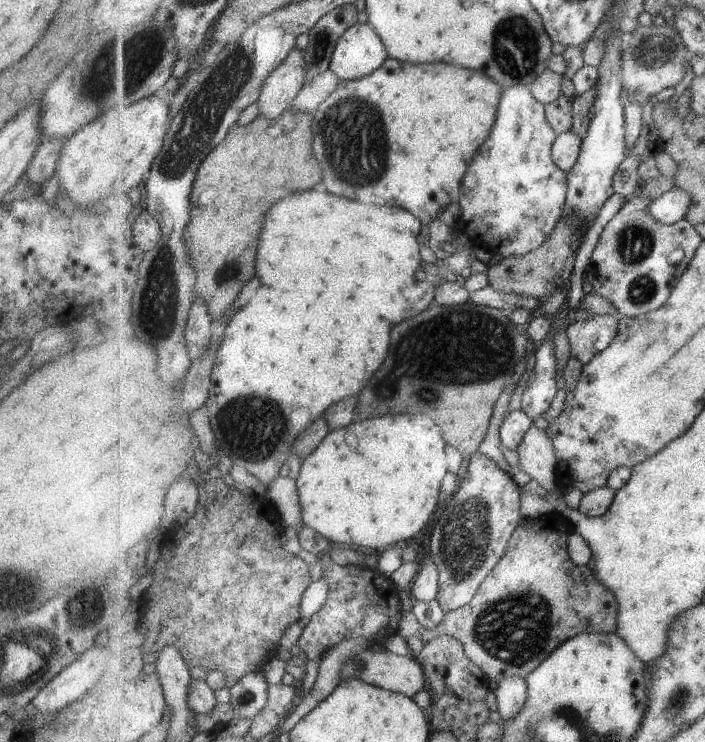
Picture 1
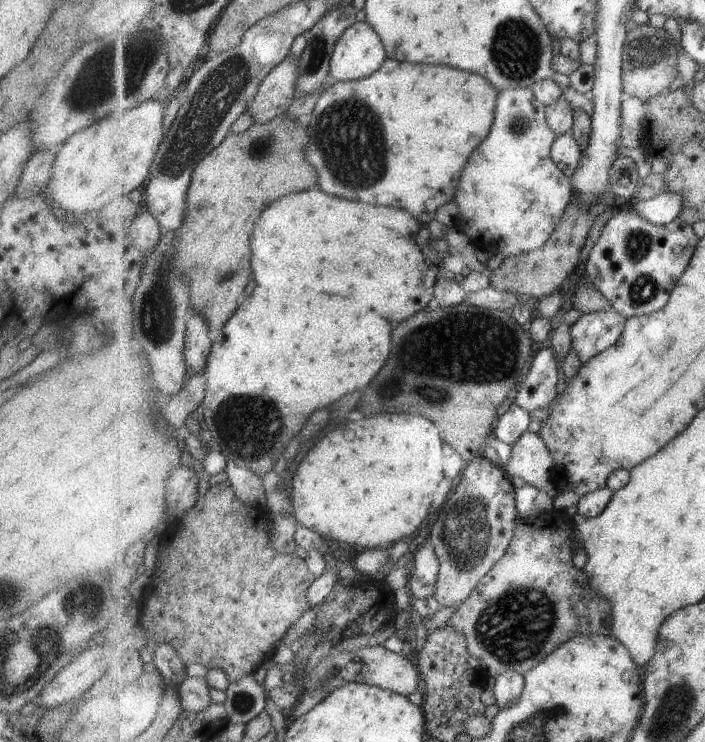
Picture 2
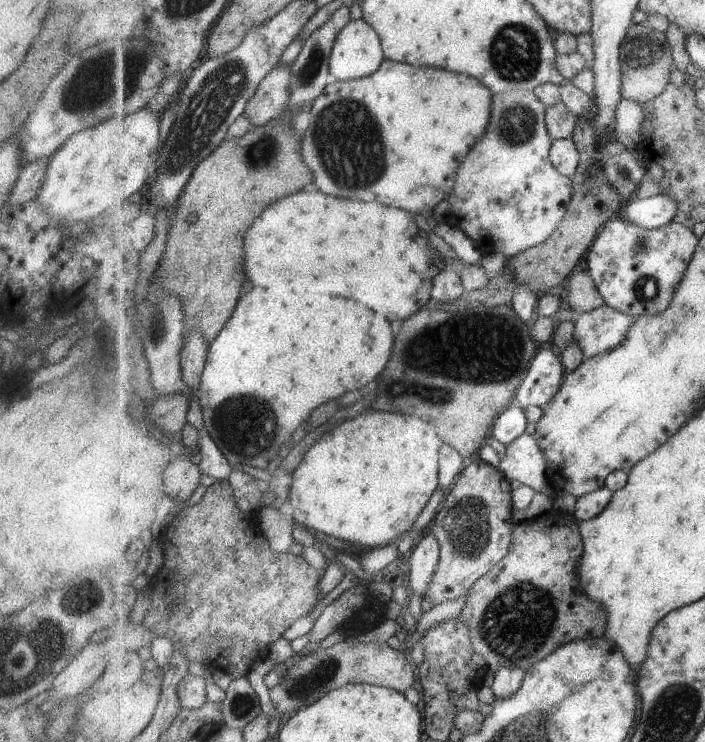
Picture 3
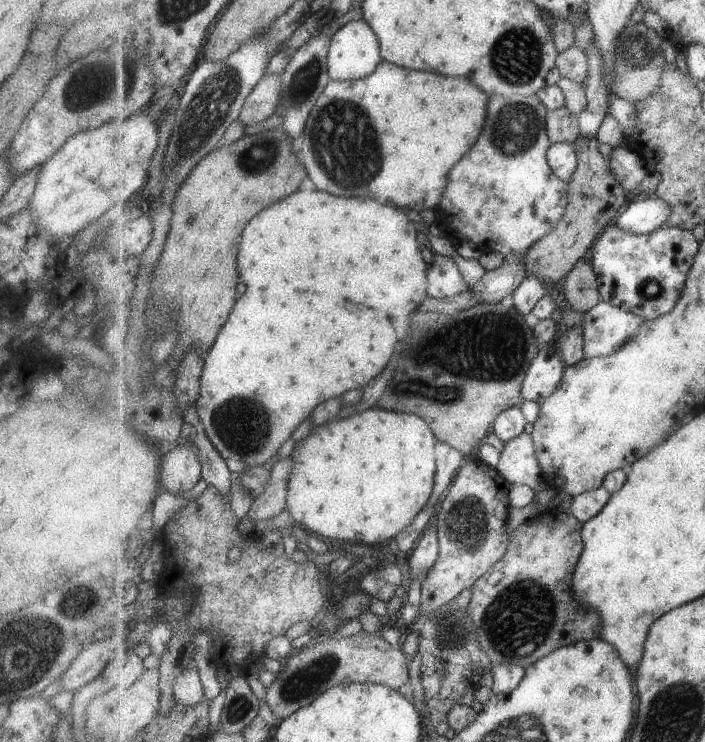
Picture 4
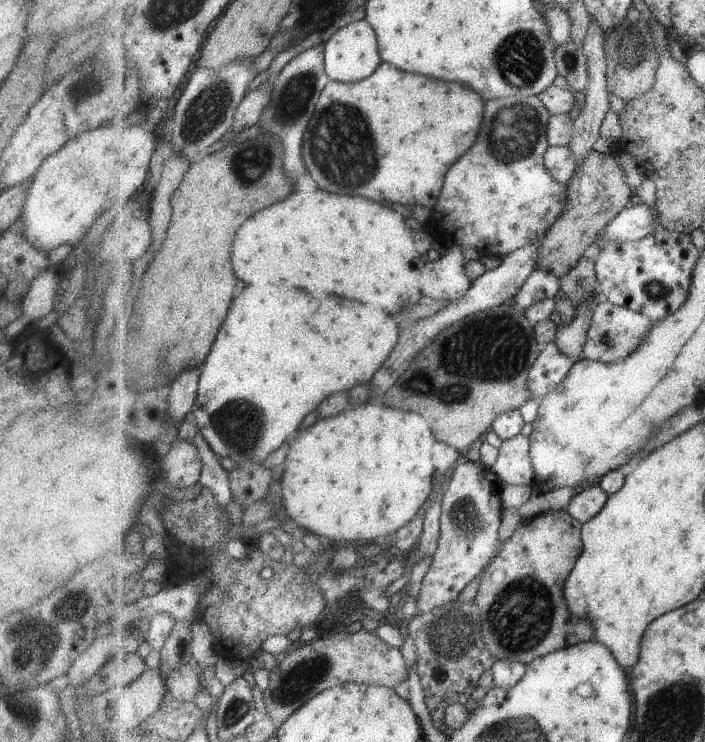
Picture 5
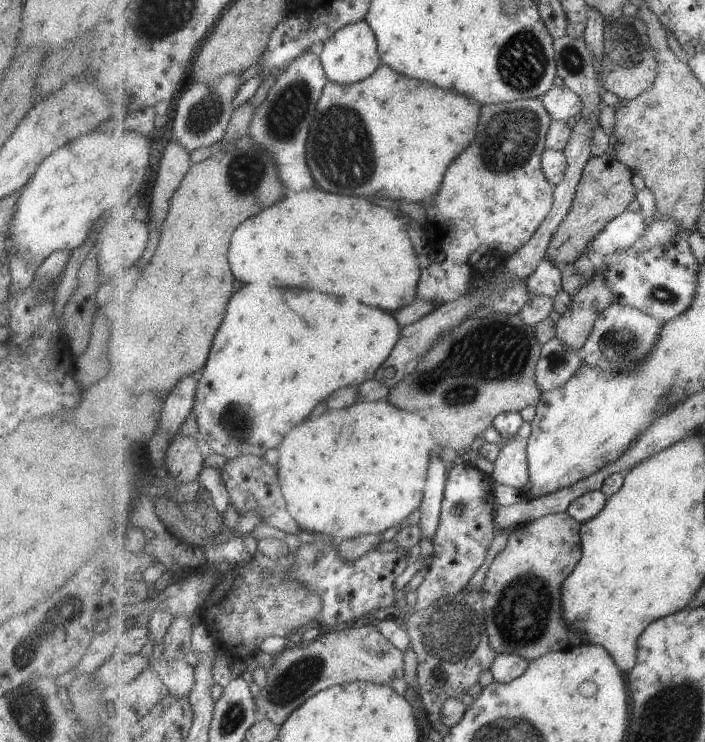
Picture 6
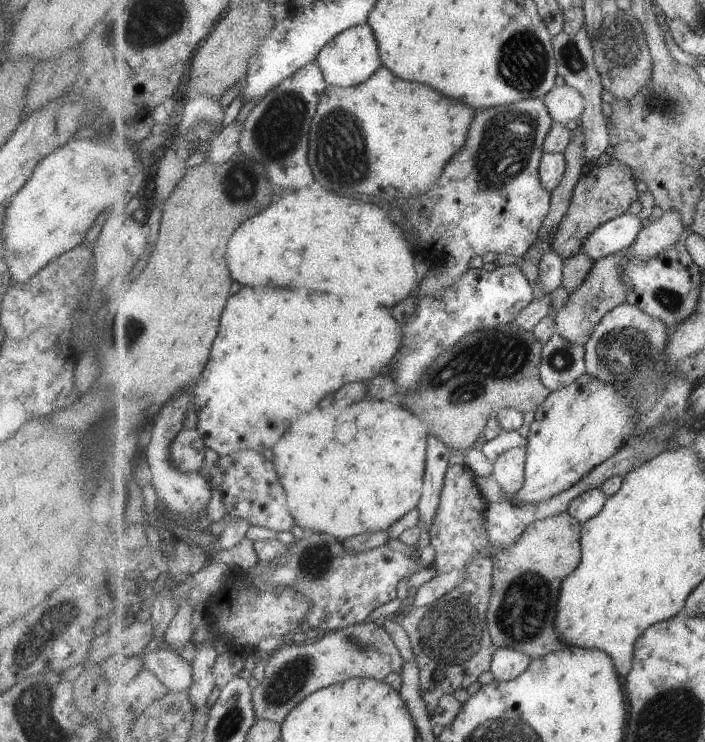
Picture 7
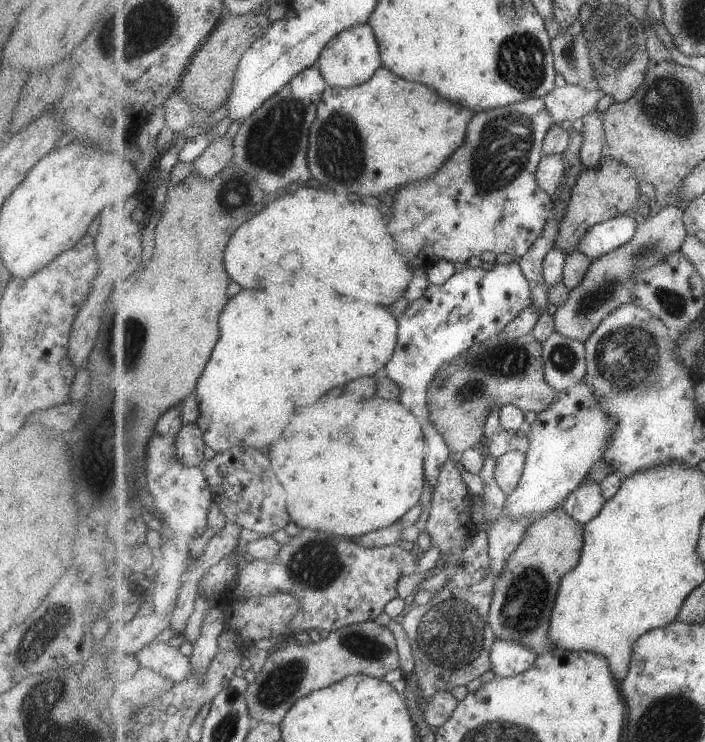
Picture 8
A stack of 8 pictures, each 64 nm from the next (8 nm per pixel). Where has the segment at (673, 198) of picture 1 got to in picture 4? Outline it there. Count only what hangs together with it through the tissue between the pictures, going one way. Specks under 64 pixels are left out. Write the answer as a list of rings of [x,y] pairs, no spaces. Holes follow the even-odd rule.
[[[656,194],[635,200],[620,214],[615,225],[630,233],[652,233],[666,226],[671,216],[671,205]]]

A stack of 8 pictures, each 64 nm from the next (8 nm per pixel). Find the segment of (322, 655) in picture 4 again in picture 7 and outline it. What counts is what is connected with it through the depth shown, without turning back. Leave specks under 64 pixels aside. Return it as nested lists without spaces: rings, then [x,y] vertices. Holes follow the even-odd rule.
[[[374,622],[359,623],[332,631],[301,644],[282,646],[269,654],[263,679],[252,690],[253,706],[258,720],[283,725],[291,710],[301,702],[329,686],[351,678],[366,677],[383,681],[391,673],[402,673],[403,658],[395,636]]]

